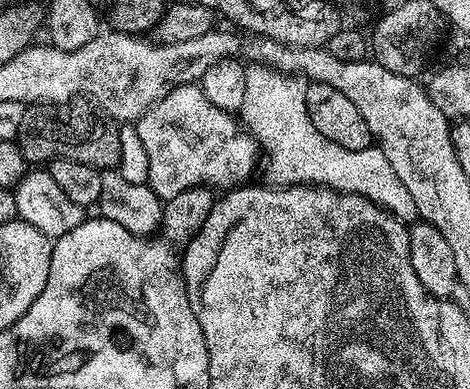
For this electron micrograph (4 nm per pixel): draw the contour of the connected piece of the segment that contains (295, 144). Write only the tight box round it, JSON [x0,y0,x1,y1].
[237,67,405,211]

